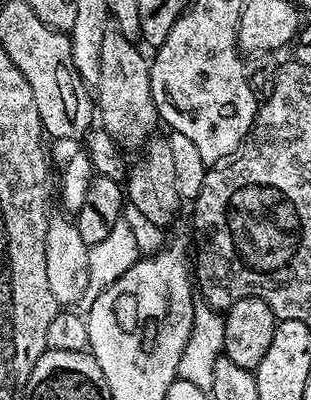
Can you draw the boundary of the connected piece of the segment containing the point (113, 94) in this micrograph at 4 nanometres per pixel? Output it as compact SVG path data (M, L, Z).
M115 26L103 34L103 47L99 50L99 82L95 85L95 108L99 113L100 127L107 129L122 149L140 149L158 131L159 117L157 107L151 94L150 61L145 60L143 53L137 49L138 45L123 35Z

